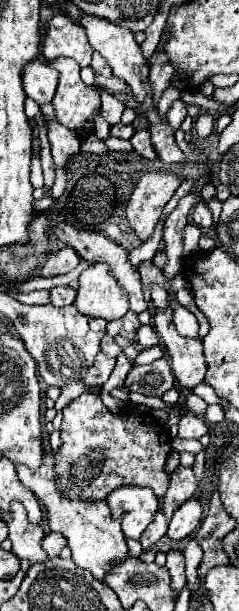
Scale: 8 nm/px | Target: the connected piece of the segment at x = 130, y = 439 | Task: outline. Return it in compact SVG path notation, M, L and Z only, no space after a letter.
M84 392L64 410L62 448L54 454L54 458L56 458L56 468L60 470L58 484L64 490L64 494L70 498L104 500L112 490L126 484L148 486L154 490L158 498L162 498L170 480L170 476L164 472L168 454L170 454L170 440L164 426L158 420L154 420L152 416L138 414L138 412L110 412L102 404L100 396Z

